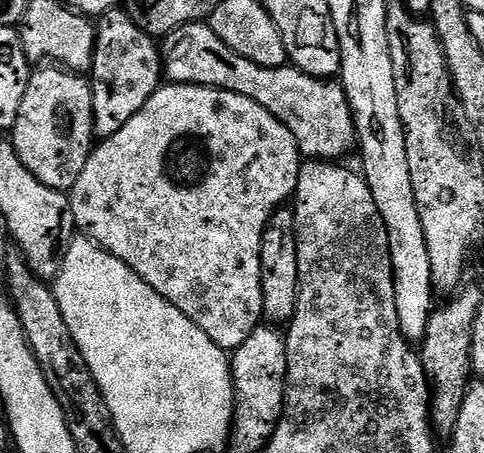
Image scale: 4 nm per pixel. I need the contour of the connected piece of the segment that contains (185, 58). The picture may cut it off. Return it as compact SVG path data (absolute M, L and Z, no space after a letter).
M206 21L181 24L161 42L163 78L176 86L208 86L237 92L261 104L299 141L299 153L307 160L343 160L357 146L355 117L338 81L315 78L296 66L262 67L217 36Z

